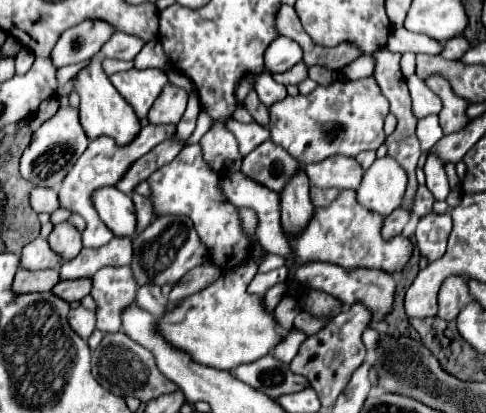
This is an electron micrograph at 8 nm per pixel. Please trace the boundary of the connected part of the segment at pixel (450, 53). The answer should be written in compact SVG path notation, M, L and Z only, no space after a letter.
M458 35L458 37L452 37L444 43L444 51L440 55L446 59L460 59L468 49L470 49L470 43L466 41L466 37Z

